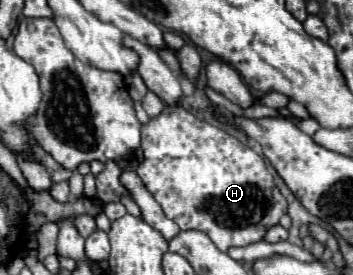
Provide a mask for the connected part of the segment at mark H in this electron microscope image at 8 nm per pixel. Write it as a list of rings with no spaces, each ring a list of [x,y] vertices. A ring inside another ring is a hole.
[[[166,106],[160,116],[150,118],[150,122],[142,126],[140,150],[142,162],[136,166],[136,174],[162,206],[162,212],[174,220],[180,230],[204,232],[222,252],[232,246],[248,246],[262,240],[266,230],[276,226],[280,216],[286,214],[288,202],[276,188],[264,158],[224,130],[194,118],[194,114],[186,112],[182,106]]]

